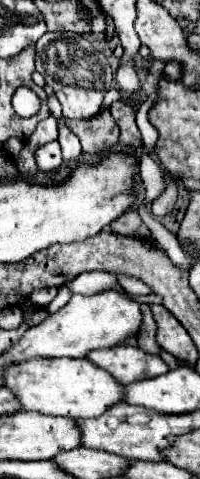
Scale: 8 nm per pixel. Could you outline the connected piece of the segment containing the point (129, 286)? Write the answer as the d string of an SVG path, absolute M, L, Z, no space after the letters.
M124 274L117 275L117 278L125 291L132 295L148 295L152 293L151 289L137 278Z

